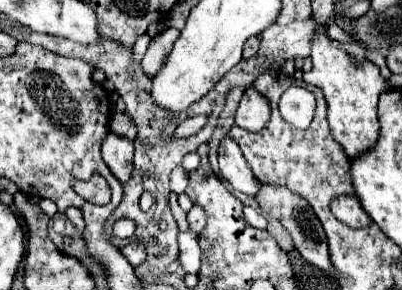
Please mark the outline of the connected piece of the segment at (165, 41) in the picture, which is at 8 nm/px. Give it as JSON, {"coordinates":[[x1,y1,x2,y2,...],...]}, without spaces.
{"coordinates":[[170,27,170,29,166,29,166,31,158,33,158,35,150,41,148,51,146,51,146,55,144,55,142,63,140,63,146,75,152,77,154,73,158,73,158,67,162,65,166,53,170,51,170,45,174,45,174,41,178,39,178,33,180,33,178,29]]}

